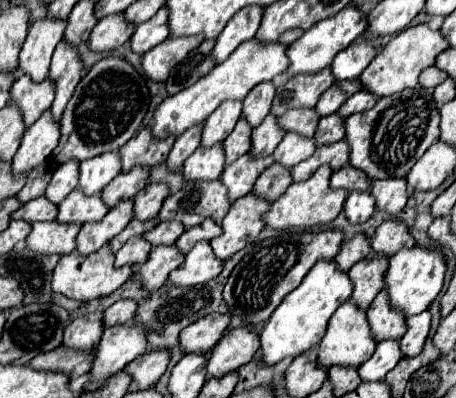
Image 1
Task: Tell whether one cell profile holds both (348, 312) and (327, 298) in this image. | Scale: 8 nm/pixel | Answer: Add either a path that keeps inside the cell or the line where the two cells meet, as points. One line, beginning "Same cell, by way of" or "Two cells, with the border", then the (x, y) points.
Two cells, with the border (319, 345), (328, 329), (330, 318), (334, 315), (334, 312), (348, 298), (351, 298)

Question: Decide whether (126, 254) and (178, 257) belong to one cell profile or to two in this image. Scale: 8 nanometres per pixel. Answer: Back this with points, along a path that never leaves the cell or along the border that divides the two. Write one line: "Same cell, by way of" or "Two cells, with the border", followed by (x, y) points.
Two cells, with the border (134, 270), (140, 268), (148, 260), (153, 247)

